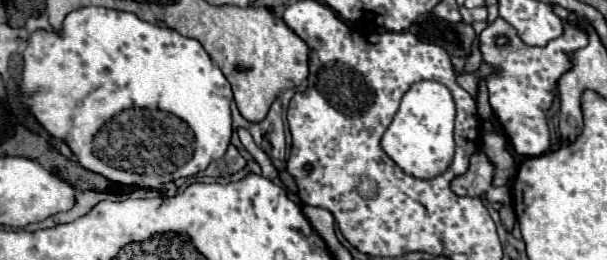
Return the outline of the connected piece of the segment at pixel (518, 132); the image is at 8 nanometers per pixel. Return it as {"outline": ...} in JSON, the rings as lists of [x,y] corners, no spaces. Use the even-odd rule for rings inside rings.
{"outline":[[[501,18],[489,24],[489,28],[485,28],[479,36],[485,62],[499,70],[499,74],[491,76],[487,82],[489,104],[499,124],[503,126],[505,136],[515,146],[517,154],[541,156],[549,150],[549,128],[547,128],[545,110],[553,102],[553,88],[561,72],[569,68],[569,52],[583,48],[587,44],[585,32],[573,28],[571,24],[563,24],[563,26],[565,26],[563,36],[559,36],[557,40],[551,40],[545,48],[529,48],[527,44],[521,44],[521,38],[517,36],[517,32],[513,32],[513,28],[509,28],[509,24],[505,24],[505,20]],[[499,36],[507,38],[507,44],[499,46],[495,42]]]}

